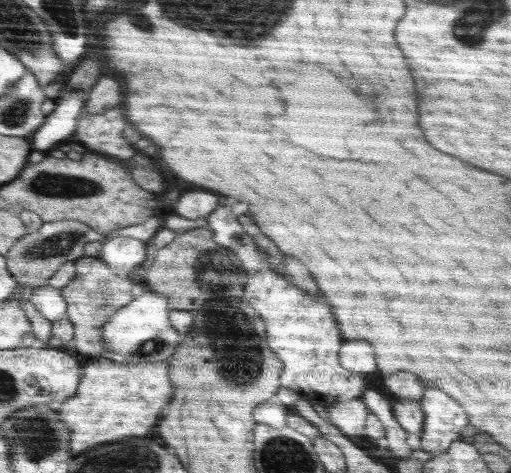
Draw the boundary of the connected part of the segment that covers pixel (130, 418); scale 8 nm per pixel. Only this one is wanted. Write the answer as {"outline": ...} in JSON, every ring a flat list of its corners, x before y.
{"outline":[[105,357,91,359,84,366,75,394,66,398,67,402,48,404,49,408,58,412,59,418,71,434,71,455,77,457,93,446,118,441,127,436,145,436,151,426,159,422,163,407,171,400,174,386,168,376,167,360,145,364,119,364]]}

